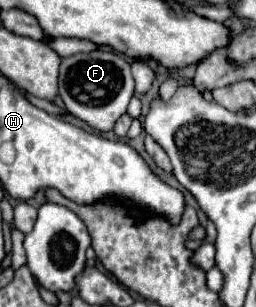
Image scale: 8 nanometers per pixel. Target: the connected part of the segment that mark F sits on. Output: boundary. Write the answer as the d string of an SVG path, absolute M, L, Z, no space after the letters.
M97 49L63 59L59 71L59 97L63 99L67 111L89 123L93 129L111 131L115 121L127 111L129 99L133 97L133 77L129 61L113 51Z

